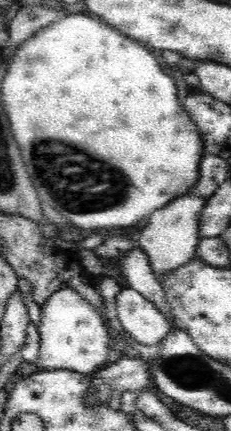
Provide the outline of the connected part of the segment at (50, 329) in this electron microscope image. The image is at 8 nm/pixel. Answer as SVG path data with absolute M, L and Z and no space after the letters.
M63 287L57 293L51 295L51 298L41 307L40 326L38 327L40 334L40 353L38 359L34 363L24 360L17 375L29 375L33 372L41 370L68 369L82 374L92 374L101 365L107 363L107 355L109 355L110 334L108 330L107 320L103 314L100 314L81 294L73 291L70 287Z

